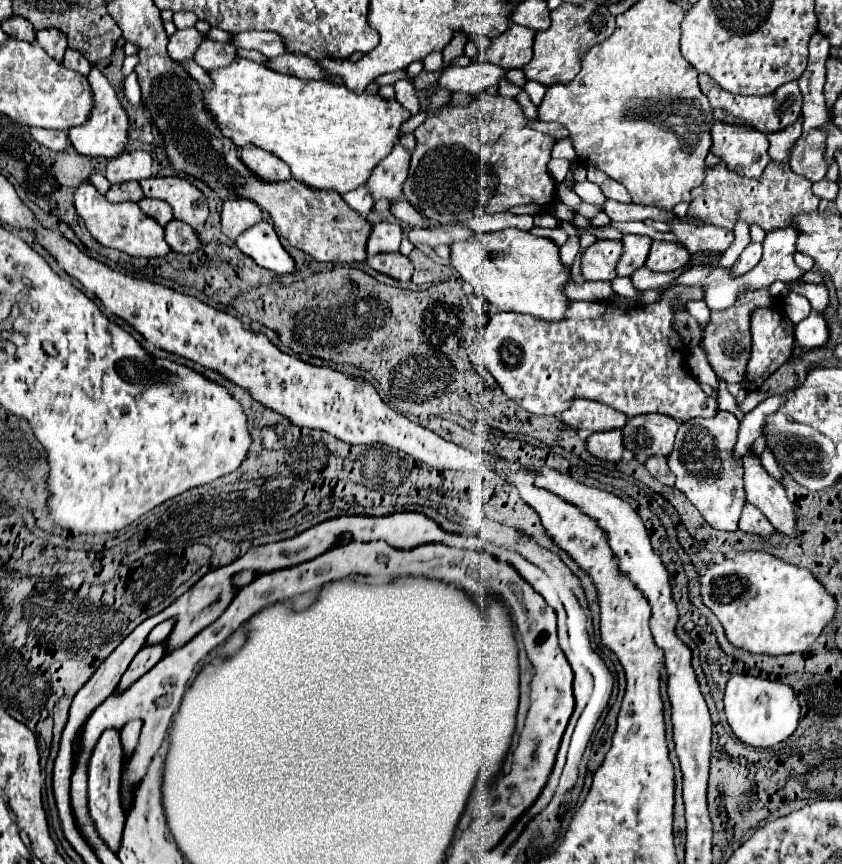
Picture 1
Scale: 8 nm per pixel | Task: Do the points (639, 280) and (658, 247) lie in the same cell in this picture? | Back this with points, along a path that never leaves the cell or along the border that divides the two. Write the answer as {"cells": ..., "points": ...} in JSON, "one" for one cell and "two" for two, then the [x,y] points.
{"cells":"two","points":[[645,265],[652,272],[669,273],[681,269],[691,259]]}

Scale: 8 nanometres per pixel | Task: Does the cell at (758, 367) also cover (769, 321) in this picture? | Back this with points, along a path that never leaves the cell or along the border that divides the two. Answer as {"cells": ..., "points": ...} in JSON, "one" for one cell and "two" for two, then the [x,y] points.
{"cells":"one","points":[[763,356],[762,342]]}

